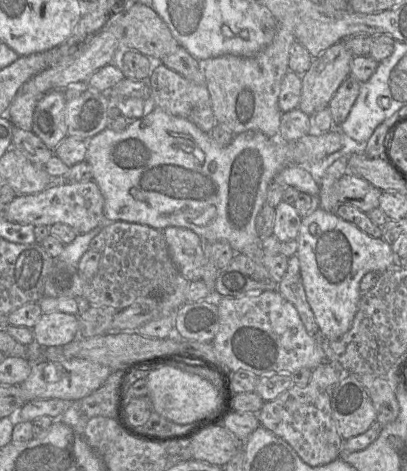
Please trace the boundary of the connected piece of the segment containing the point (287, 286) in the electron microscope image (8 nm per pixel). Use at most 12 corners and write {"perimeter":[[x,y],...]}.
{"perimeter":[[296,255],[288,258],[277,290],[294,305],[306,331],[320,336]]}

